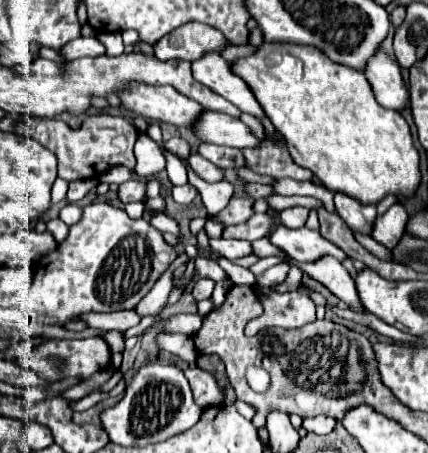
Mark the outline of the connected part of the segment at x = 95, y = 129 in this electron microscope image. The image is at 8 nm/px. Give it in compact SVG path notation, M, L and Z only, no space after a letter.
M88 116L84 120L84 124L76 130L72 130L58 118L54 118L54 120L32 118L32 122L26 126L30 130L30 134L26 134L26 136L38 140L52 154L56 154L58 176L68 182L102 176L106 170L110 170L114 166L126 166L130 170L134 170L134 166L136 166L132 148L138 138L138 130L124 116Z

